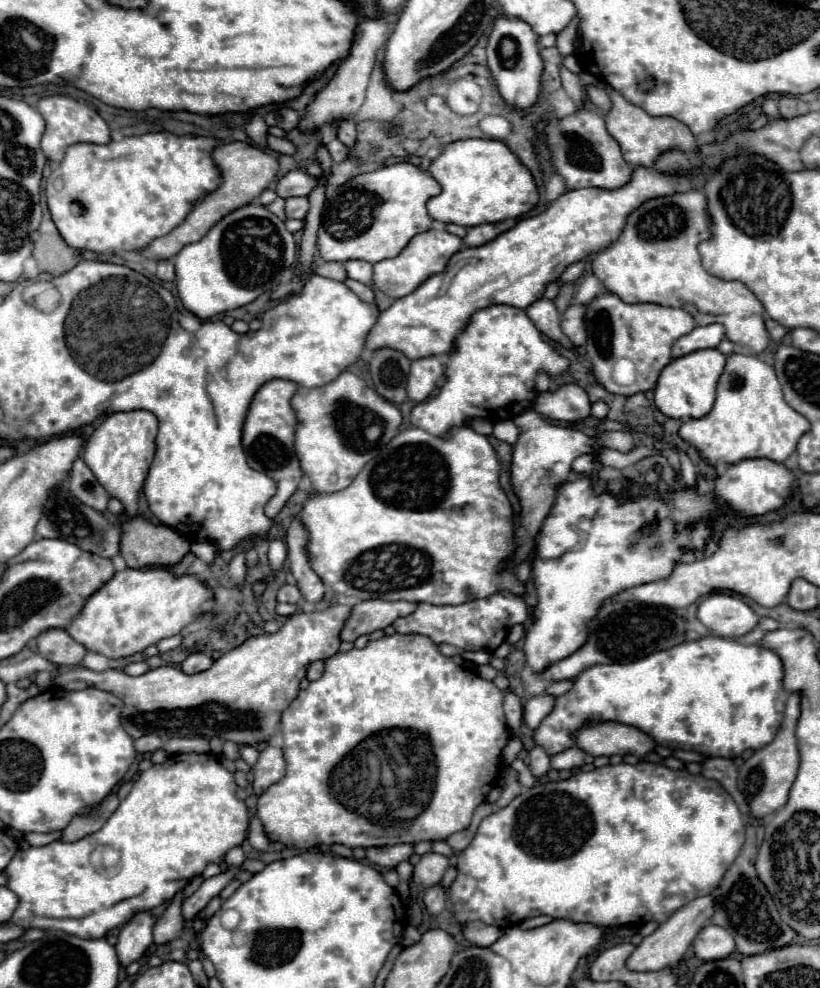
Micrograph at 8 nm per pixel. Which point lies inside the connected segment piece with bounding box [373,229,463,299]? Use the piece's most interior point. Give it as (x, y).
(428, 253)

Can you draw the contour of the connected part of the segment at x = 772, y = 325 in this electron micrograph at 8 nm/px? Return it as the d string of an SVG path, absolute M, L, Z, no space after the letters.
M767 317L767 321L765 321L765 325L767 325L767 331L769 331L771 339L773 339L773 341L777 341L777 343L781 343L781 339L789 333L789 329L787 329L787 327L779 325L777 321L773 321L773 319L769 319L769 317Z

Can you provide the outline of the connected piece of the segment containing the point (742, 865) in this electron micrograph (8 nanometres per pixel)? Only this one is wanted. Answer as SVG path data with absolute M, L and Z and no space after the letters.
M749 819L749 833L747 835L749 835L747 843L743 845L739 857L735 859L731 869L725 873L721 885L715 889L715 915L711 917L711 923L727 929L733 935L739 953L759 955L759 953L765 953L771 949L793 945L793 943L797 943L799 935L787 923L781 921L771 895L767 893L765 885L759 881L759 877L755 873L757 847L753 843L755 829L753 829L751 819Z

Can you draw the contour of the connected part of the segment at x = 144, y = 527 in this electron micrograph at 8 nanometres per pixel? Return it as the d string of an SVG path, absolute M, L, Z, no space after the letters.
M141 517L123 523L121 557L127 567L169 567L181 563L187 553L189 541L175 533L175 529L151 525Z

